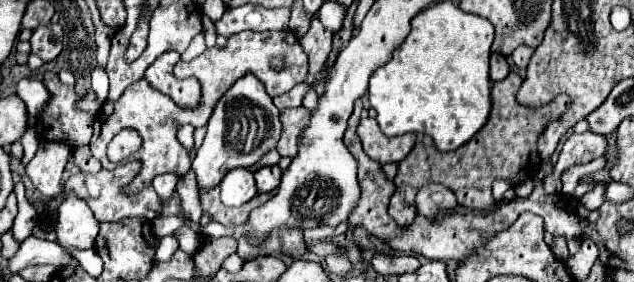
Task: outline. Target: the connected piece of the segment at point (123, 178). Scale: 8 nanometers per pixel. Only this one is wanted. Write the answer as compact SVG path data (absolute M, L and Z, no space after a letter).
M130 161L126 165L118 165L114 171L102 169L98 173L98 183L102 185L102 191L100 191L98 197L92 197L88 193L88 181L86 181L88 175L86 173L70 175L70 179L66 181L66 189L78 193L78 197L82 197L90 205L90 209L94 211L98 221L118 221L118 219L124 219L124 217L146 217L146 219L160 217L162 215L162 201L156 195L152 185L148 185L146 189L142 189L138 193L126 193L126 187L130 185L130 181L136 177L138 171L140 171L140 163L138 161Z

